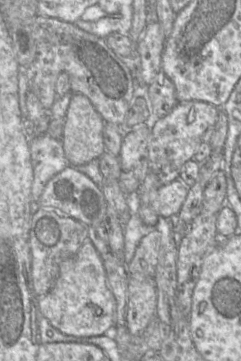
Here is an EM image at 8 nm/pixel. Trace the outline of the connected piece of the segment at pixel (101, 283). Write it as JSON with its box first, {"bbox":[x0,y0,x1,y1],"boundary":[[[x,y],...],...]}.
{"bbox":[37,238,116,337],"boundary":[[[88,238],[76,254],[60,264],[59,275],[52,289],[43,297],[37,298],[38,311],[49,323],[63,334],[75,337],[108,335],[116,324],[116,301],[108,286],[106,270],[102,258]]]}

